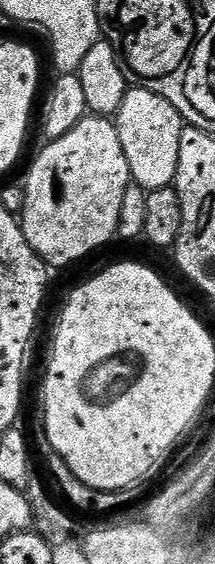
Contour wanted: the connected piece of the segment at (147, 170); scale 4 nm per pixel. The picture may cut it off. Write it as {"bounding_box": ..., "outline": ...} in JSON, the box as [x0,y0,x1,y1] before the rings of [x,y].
{"bounding_box":[113,88,185,191],"outline":[[[128,88],[121,107],[113,118],[117,135],[121,135],[121,148],[129,159],[129,171],[134,184],[148,191],[165,189],[175,184],[177,163],[181,155],[181,135],[185,128],[183,116],[161,95],[148,89]]]}

